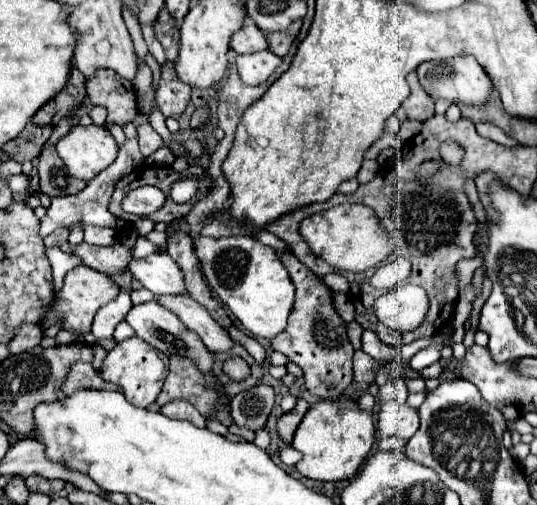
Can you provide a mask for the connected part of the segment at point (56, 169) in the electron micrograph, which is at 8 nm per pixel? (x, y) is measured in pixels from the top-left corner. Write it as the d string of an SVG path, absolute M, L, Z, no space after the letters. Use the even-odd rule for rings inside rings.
M72 116L62 120L62 124L58 124L54 128L52 138L48 140L46 148L42 150L40 158L38 158L38 174L40 174L40 190L54 196L70 196L70 194L78 194L86 182L72 178L64 164L62 158L58 156L58 152L54 150L54 146L58 144L60 138L64 138L72 128Z

